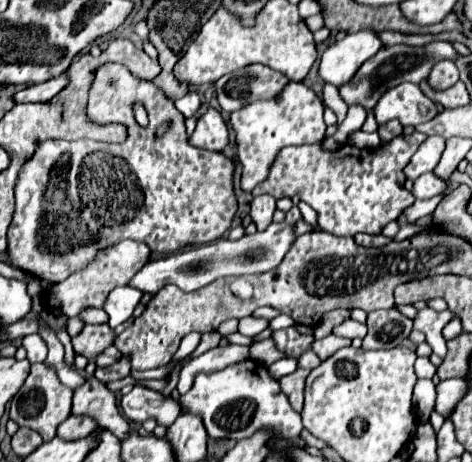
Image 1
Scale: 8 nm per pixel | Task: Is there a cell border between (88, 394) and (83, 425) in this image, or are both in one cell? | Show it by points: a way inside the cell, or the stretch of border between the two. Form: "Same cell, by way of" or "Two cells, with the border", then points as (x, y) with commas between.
Two cells, with the border (71, 413), (75, 415), (91, 416), (92, 418), (96, 419), (96, 422), (98, 423), (99, 427)

